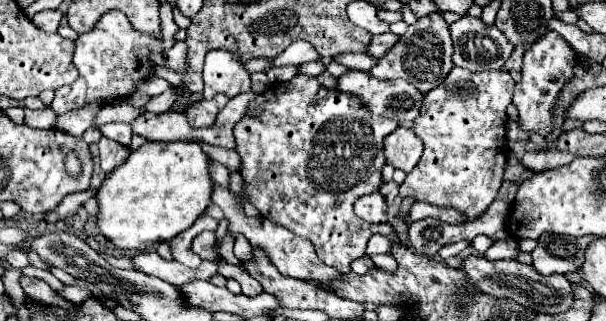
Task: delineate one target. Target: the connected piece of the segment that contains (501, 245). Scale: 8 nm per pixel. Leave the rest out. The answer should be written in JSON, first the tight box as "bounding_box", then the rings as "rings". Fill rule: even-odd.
{"bounding_box":[483,238,519,260],"rings":[[[505,238],[505,240],[495,240],[495,244],[483,254],[487,260],[503,260],[503,258],[515,258],[519,254],[517,240],[515,238]]]}

